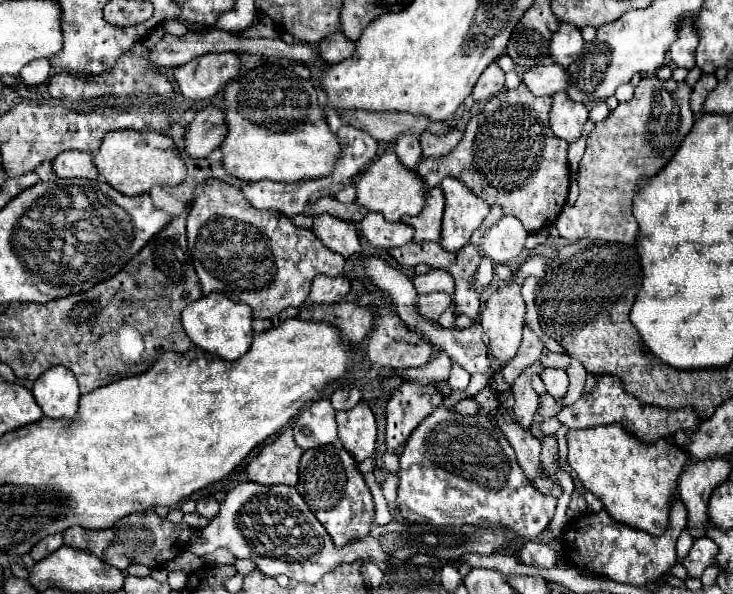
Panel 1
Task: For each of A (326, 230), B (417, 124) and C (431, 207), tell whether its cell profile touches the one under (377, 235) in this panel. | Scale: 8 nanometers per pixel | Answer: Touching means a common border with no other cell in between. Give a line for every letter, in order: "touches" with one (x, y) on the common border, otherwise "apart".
A: touches (359, 233)
B: apart
C: touches (411, 228)

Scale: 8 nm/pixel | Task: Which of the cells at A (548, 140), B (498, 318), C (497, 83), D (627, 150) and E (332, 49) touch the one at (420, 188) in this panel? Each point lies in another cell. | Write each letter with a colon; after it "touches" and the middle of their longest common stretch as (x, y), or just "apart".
A: touches (423, 177)
B: apart
C: apart
D: apart
E: apart

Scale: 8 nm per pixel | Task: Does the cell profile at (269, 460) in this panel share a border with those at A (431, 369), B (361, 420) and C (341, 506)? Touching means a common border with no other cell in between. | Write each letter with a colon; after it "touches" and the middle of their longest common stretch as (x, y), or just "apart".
A: apart
B: apart
C: touches (298, 468)

